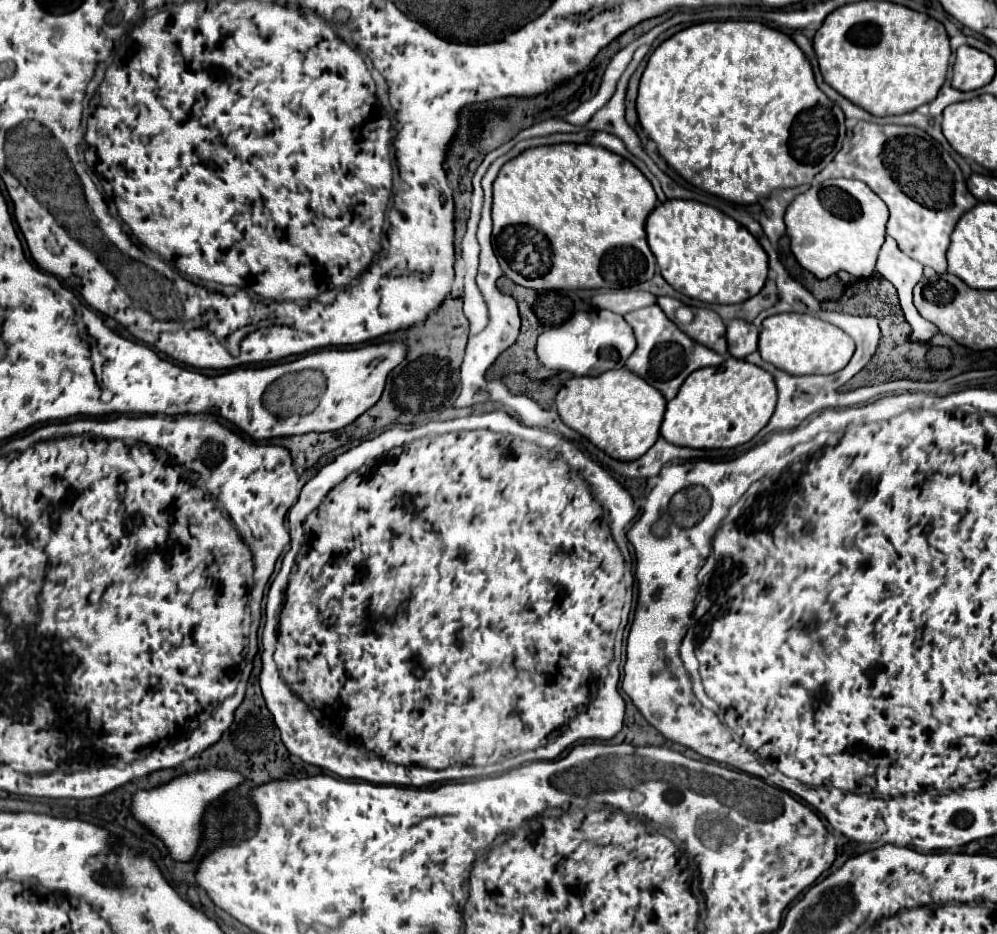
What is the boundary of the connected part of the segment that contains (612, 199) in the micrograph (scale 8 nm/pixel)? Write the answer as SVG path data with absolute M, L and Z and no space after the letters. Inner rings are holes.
M563 143L563 145L547 145L547 147L533 147L523 151L521 155L517 155L515 159L507 161L495 183L493 183L493 247L495 247L495 255L499 259L499 265L503 269L503 273L517 285L521 287L529 287L535 291L551 291L551 289L627 289L633 287L637 283L649 281L655 273L655 255L651 253L649 245L647 245L647 237L645 237L645 219L647 215L653 211L655 207L655 191L651 187L651 183L647 181L647 177L631 163L625 161L623 157L603 149L603 147L593 147L591 143L583 143L583 145L575 145L575 143ZM533 247L533 253L525 253L523 249Z

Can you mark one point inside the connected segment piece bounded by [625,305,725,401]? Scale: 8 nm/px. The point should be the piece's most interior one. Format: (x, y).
(664, 356)

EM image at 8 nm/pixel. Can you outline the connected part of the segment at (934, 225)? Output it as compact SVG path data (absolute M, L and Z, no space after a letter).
M859 121L855 127L853 127L853 137L849 139L849 141L845 141L843 143L843 147L841 147L841 151L835 155L835 159L815 177L819 183L823 183L825 179L833 179L833 177L847 177L847 179L859 179L859 181L863 181L865 185L869 185L871 187L871 191L873 193L877 193L885 203L887 203L887 207L889 207L889 223L887 223L887 235L891 235L897 243L899 243L899 247L901 247L901 251L903 253L907 253L911 259L917 259L919 263L923 263L923 265L929 265L929 267L933 267L937 273L945 273L947 271L947 259L945 259L945 253L947 253L947 247L949 247L949 237L951 237L951 233L953 233L953 229L955 229L955 225L957 225L957 221L959 221L959 217L967 211L967 209L973 209L979 201L969 193L969 189L967 189L967 183L965 183L965 177L963 177L963 173L961 173L961 169L959 169L959 165L951 159L951 155L931 137L931 135L927 135L925 131L921 131L921 129L917 129L917 127L903 127L903 125L875 125L875 123L867 123L867 121Z

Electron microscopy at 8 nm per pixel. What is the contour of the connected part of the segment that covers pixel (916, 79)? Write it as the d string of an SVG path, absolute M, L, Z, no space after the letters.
M859 1L835 9L835 13L827 15L821 29L815 33L813 49L823 81L853 105L877 117L903 115L933 101L945 83L951 55L949 37L939 21L889 1Z

